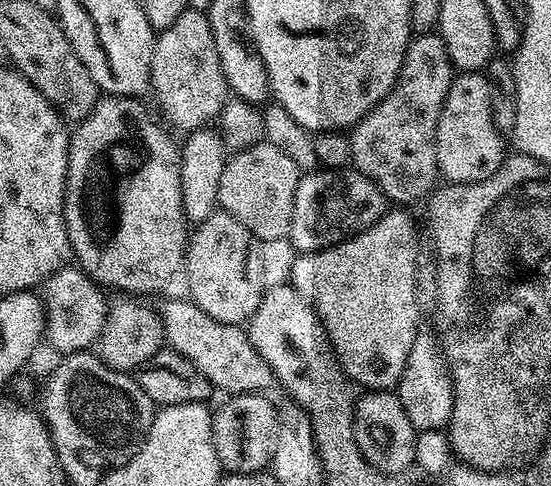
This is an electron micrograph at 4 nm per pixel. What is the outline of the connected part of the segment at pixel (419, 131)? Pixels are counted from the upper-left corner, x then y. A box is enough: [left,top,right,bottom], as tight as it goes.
[349,31,456,202]

